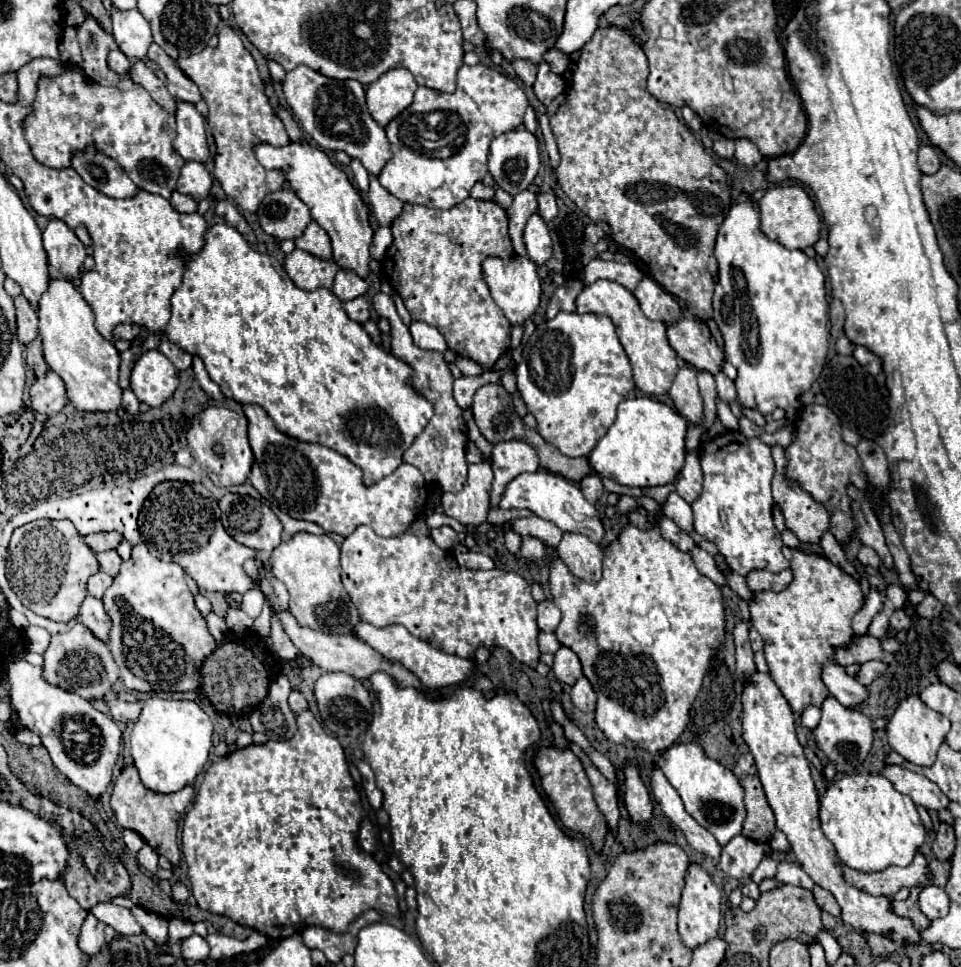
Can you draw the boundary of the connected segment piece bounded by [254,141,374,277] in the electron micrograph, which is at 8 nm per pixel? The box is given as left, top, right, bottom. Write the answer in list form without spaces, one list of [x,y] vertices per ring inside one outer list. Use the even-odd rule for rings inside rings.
[[[292,141],[284,147],[258,143],[254,145],[254,153],[262,167],[282,171],[290,189],[310,207],[312,219],[328,233],[332,241],[334,263],[342,269],[360,273],[360,277],[366,277],[370,263],[370,245],[374,237],[370,225],[370,209],[362,201],[358,189],[342,171],[342,167],[332,163],[322,149],[304,141]]]

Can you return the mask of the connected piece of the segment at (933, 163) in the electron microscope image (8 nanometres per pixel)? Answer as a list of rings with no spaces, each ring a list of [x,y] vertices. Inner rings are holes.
[[[922,145],[918,149],[918,167],[922,173],[936,173],[936,169],[940,169],[940,157],[938,157],[938,151],[936,147],[932,145]]]

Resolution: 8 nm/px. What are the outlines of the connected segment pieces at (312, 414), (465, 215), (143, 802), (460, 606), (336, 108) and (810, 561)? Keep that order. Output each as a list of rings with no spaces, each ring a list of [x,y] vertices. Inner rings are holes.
[[[228,223],[208,229],[204,249],[188,261],[182,287],[174,291],[170,303],[172,317],[166,325],[166,337],[188,353],[202,357],[210,379],[222,389],[224,397],[242,405],[260,405],[280,433],[326,445],[348,457],[362,469],[362,483],[368,487],[402,463],[404,451],[424,431],[434,413],[434,405],[412,387],[412,367],[378,347],[364,327],[344,313],[340,299],[330,289],[304,291],[296,287],[276,257],[250,249]],[[392,421],[398,433],[392,433]]]
[[[464,199],[462,203],[454,205],[452,209],[430,209],[424,205],[406,203],[404,211],[392,223],[394,241],[384,259],[384,273],[390,279],[390,285],[402,297],[406,309],[410,311],[414,321],[424,321],[436,327],[450,349],[458,355],[470,357],[476,361],[484,371],[490,371],[496,361],[510,349],[510,321],[504,317],[500,307],[494,303],[488,285],[482,279],[480,261],[488,255],[496,257],[512,257],[514,249],[508,237],[508,217],[506,211],[496,205],[494,201],[478,201],[478,199]]]
[[[126,767],[120,777],[114,781],[114,789],[112,789],[112,811],[118,819],[118,823],[124,827],[124,829],[132,829],[136,831],[138,835],[144,837],[144,841],[158,853],[158,855],[164,855],[168,857],[168,861],[172,865],[178,865],[180,863],[180,849],[178,849],[178,843],[176,843],[176,831],[178,831],[178,819],[180,815],[184,813],[186,805],[192,801],[192,795],[194,795],[194,789],[192,785],[184,787],[182,791],[178,793],[170,793],[170,795],[158,795],[158,793],[152,793],[148,789],[144,789],[138,773],[136,773],[136,767]]]
[[[360,525],[348,535],[340,547],[342,583],[356,605],[360,619],[374,627],[404,625],[414,637],[428,639],[444,653],[452,653],[464,659],[474,659],[480,645],[504,647],[516,653],[516,659],[530,669],[536,669],[538,649],[538,625],[536,625],[536,601],[532,599],[530,585],[518,575],[502,569],[468,569],[456,561],[454,555],[440,549],[432,537],[416,537],[402,533],[398,537],[380,537],[370,527]]]
[[[300,65],[286,73],[286,79],[282,81],[282,89],[286,95],[288,105],[294,111],[294,117],[302,123],[304,131],[324,149],[332,151],[346,151],[350,157],[358,157],[362,165],[368,169],[368,173],[378,175],[380,165],[392,157],[388,153],[388,139],[384,133],[384,127],[380,127],[368,107],[362,83],[356,79],[330,79],[322,73]]]
[[[786,545],[782,547],[782,553],[786,559],[790,559],[790,569],[794,573],[794,579],[780,593],[774,593],[774,591],[754,593],[752,603],[750,603],[750,619],[752,619],[752,627],[764,639],[764,657],[770,669],[770,677],[774,679],[774,683],[780,687],[780,691],[788,699],[794,715],[800,717],[806,707],[810,705],[820,707],[826,701],[826,697],[830,697],[826,685],[822,683],[822,667],[828,663],[834,663],[832,661],[834,651],[838,647],[850,645],[850,641],[854,639],[852,617],[862,607],[864,593],[854,577],[844,573],[838,565],[828,561],[824,555],[804,553],[800,549],[790,549]]]

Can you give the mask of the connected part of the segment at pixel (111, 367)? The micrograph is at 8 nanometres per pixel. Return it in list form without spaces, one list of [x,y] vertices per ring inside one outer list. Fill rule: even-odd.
[[[52,279],[48,291],[40,299],[38,317],[38,333],[44,341],[44,359],[64,381],[68,401],[78,411],[116,411],[122,395],[118,385],[120,353],[96,331],[92,309],[86,305],[76,285],[64,279]]]

